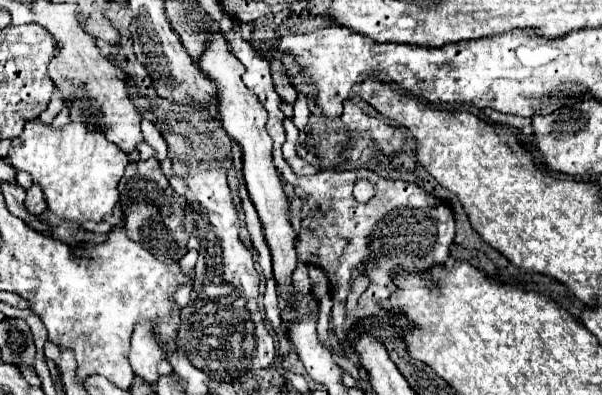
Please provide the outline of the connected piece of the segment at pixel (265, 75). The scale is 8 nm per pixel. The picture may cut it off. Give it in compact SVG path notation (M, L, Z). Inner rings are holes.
M235 38L229 44L233 48L233 54L247 68L243 74L245 86L253 88L259 102L269 112L267 132L273 140L272 157L275 166L279 168L282 177L289 184L301 186L307 192L307 202L313 208L313 216L301 222L301 234L299 234L299 242L295 248L297 248L299 260L321 266L327 278L331 280L331 286L333 286L331 288L331 298L333 298L331 324L339 340L345 340L347 326L351 322L347 308L345 308L351 270L359 264L365 264L367 276L371 278L369 288L359 298L353 320L361 316L381 314L383 310L377 306L377 300L387 300L395 292L395 284L391 282L391 270L401 266L409 272L425 272L433 268L435 264L443 264L447 260L449 246L455 238L453 212L445 202L437 200L427 190L419 188L417 184L405 182L405 180L381 178L371 170L347 170L347 172L325 170L325 172L319 172L317 176L293 174L281 150L281 146L285 144L285 126L283 126L285 116L279 108L281 96L273 88L269 62L243 38ZM359 178L369 178L377 186L375 198L369 200L367 204L359 204L353 198L353 184Z

